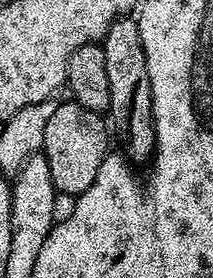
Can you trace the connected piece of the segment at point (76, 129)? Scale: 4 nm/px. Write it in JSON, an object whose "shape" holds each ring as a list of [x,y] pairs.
{"shape":[[[60,102],[56,105],[50,123],[46,126],[42,154],[48,159],[50,178],[57,193],[64,195],[65,192],[69,198],[75,198],[87,190],[90,182],[94,182],[94,178],[98,175],[98,166],[102,166],[105,156],[109,155],[110,128],[101,113],[86,110],[86,106],[75,102],[67,103]]]}

